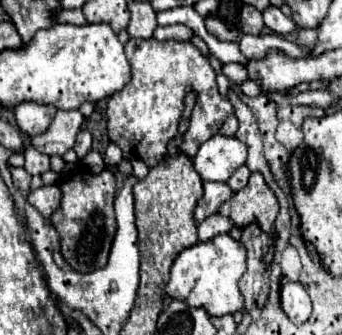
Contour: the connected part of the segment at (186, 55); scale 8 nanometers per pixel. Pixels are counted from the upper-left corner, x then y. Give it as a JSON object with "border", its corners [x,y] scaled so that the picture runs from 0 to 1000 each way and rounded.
{"border":[[[380,116],[363,134],[368,170],[386,200],[380,248],[333,278],[316,301],[316,403],[322,415],[386,469],[415,475],[433,499],[480,475],[485,439],[520,391],[538,284],[561,266],[579,278],[556,385],[538,409],[532,451],[556,469],[579,439],[637,397],[661,349],[678,343],[673,307],[637,278],[632,218],[614,182],[556,122],[462,122],[462,116]]]}

